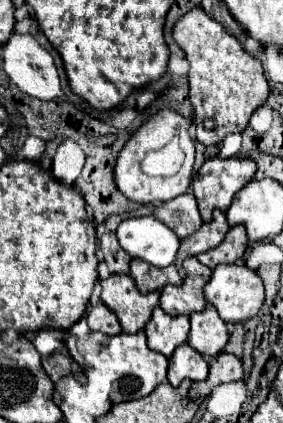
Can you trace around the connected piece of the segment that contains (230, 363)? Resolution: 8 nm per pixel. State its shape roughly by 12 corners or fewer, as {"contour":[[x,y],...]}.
{"contour":[[220,352],[208,378],[198,382],[206,398],[214,386],[244,378],[240,358]]}

